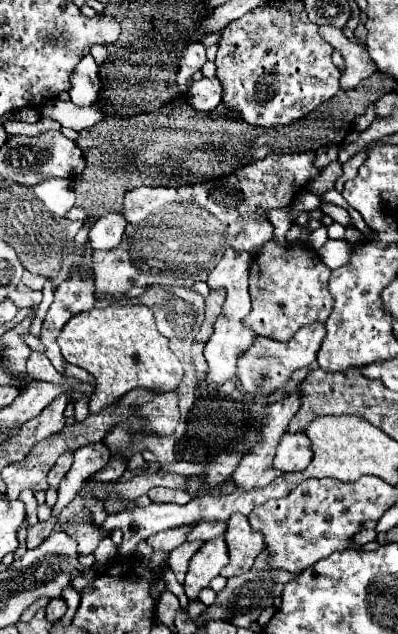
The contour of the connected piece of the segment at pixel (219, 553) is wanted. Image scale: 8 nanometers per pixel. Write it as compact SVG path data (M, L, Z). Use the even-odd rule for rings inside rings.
M216 537L192 557L186 581L184 581L184 591L190 601L198 599L198 593L204 587L210 587L210 581L220 575L220 569L228 565L228 549L224 543L224 537Z

